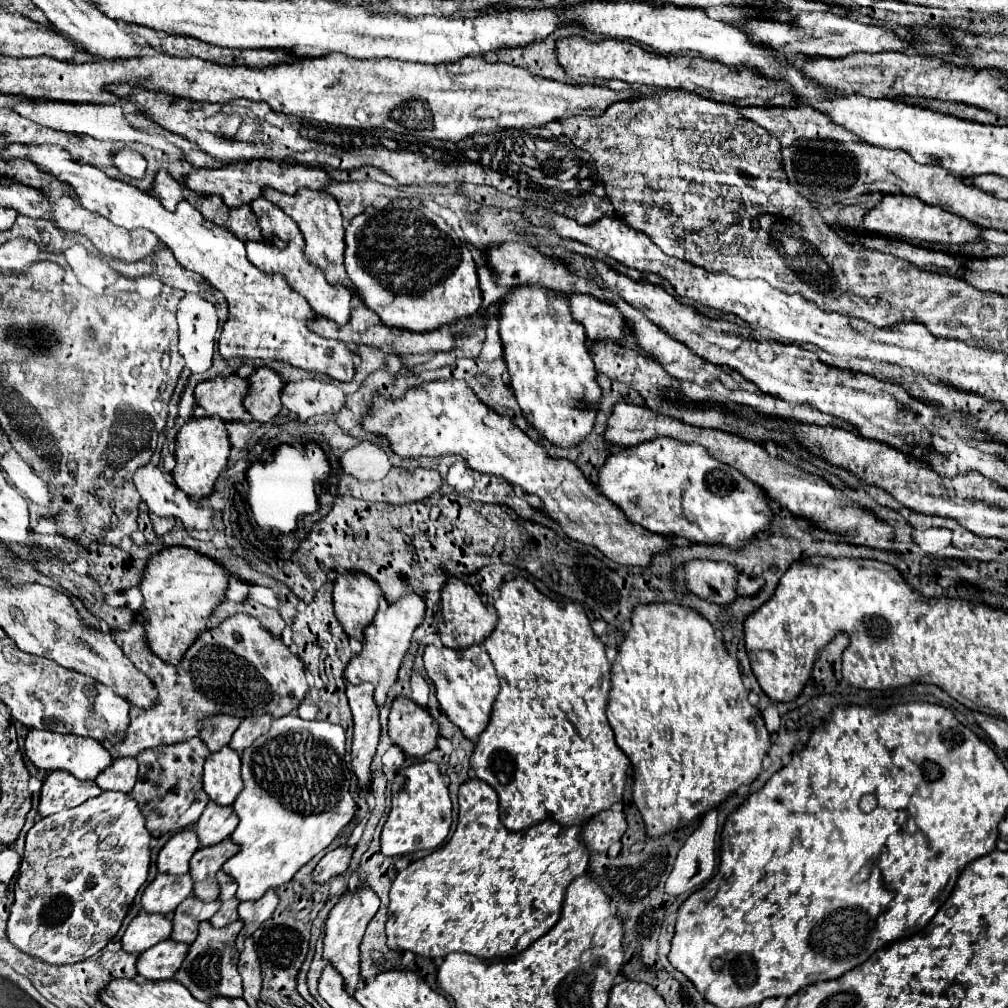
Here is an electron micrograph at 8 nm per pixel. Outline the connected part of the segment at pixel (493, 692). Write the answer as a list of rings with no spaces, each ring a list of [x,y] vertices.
[[[428,645],[424,649],[424,667],[436,687],[436,699],[448,719],[460,727],[464,737],[476,741],[480,733],[488,727],[492,705],[500,691],[498,677],[488,653],[484,653],[478,645],[472,645],[462,651]]]

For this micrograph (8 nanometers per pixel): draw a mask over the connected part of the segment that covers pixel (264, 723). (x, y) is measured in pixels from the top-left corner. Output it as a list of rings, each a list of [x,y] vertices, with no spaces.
[[[260,715],[260,717],[248,717],[242,721],[242,725],[238,727],[238,731],[234,733],[230,747],[236,753],[242,753],[246,747],[250,747],[252,741],[256,741],[260,735],[264,735],[270,729],[272,723],[272,715]]]

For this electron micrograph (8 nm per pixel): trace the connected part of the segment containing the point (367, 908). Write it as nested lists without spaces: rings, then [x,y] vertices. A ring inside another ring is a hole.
[[[360,887],[356,893],[346,893],[340,897],[338,905],[332,909],[330,917],[326,919],[326,937],[324,937],[324,961],[330,963],[342,977],[344,987],[348,995],[354,995],[356,983],[360,979],[360,951],[358,945],[362,941],[362,935],[370,923],[370,919],[376,915],[380,907],[380,899],[374,891],[368,887]]]

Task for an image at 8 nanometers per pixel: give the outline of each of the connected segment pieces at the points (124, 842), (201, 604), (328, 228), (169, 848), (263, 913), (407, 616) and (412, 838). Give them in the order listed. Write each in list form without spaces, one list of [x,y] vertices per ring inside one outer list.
[[[104,791],[76,809],[66,809],[36,821],[26,835],[26,851],[16,879],[16,899],[10,907],[6,935],[20,951],[52,965],[84,961],[106,947],[118,933],[138,889],[148,879],[150,841],[146,817],[138,803],[120,791]]]
[[[166,547],[152,555],[140,581],[144,603],[138,611],[150,643],[148,649],[166,663],[178,663],[198,635],[208,629],[208,617],[222,601],[230,579],[232,575],[224,571],[222,565],[188,547]]]
[[[264,189],[264,199],[274,203],[276,207],[280,207],[286,215],[290,215],[296,221],[296,225],[300,227],[300,231],[304,235],[306,259],[314,267],[324,271],[328,283],[346,285],[346,287],[350,287],[350,293],[354,293],[352,281],[348,279],[346,269],[344,269],[344,219],[342,219],[336,199],[332,195],[328,195],[326,191],[308,191],[308,189],[298,191],[296,195],[284,195],[280,191]]]
[[[190,829],[178,831],[158,853],[158,871],[170,875],[184,875],[188,873],[188,861],[198,851],[198,835]]]
[[[268,889],[264,897],[260,897],[258,901],[242,901],[238,907],[238,915],[244,921],[242,935],[244,937],[252,935],[266,919],[270,919],[276,907],[278,907],[278,895],[274,889]]]
[[[412,593],[400,597],[396,603],[390,603],[386,611],[378,611],[374,621],[364,629],[364,649],[362,649],[362,653],[352,657],[346,671],[344,671],[346,681],[350,681],[352,685],[370,681],[376,687],[374,689],[374,701],[378,705],[384,705],[386,691],[398,679],[398,669],[400,669],[402,657],[406,655],[406,651],[410,647],[410,639],[412,639],[414,629],[424,619],[424,611],[426,611],[424,597],[412,595]]]
[[[422,761],[400,769],[392,783],[392,809],[382,829],[380,853],[386,857],[400,857],[414,851],[432,851],[442,845],[452,825],[452,803],[448,787],[436,763]]]

